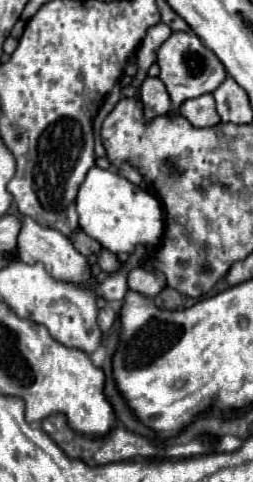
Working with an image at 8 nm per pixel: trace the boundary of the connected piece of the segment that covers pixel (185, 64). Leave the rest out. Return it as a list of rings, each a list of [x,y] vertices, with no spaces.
[[[173,32],[157,50],[157,64],[161,68],[159,78],[163,80],[169,96],[171,96],[173,112],[177,112],[177,108],[189,98],[197,98],[201,94],[213,92],[227,76],[219,58],[211,50],[207,52],[207,48],[191,32]]]

